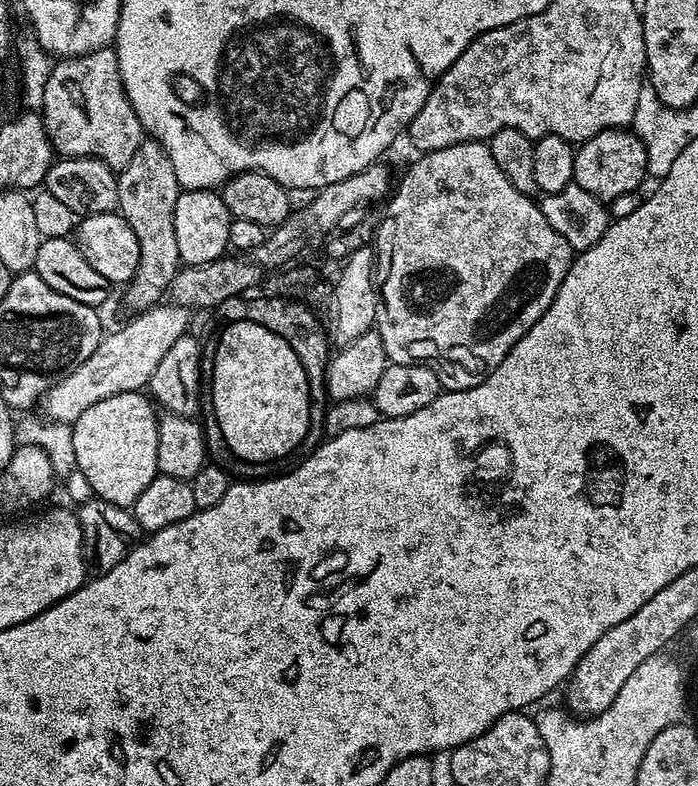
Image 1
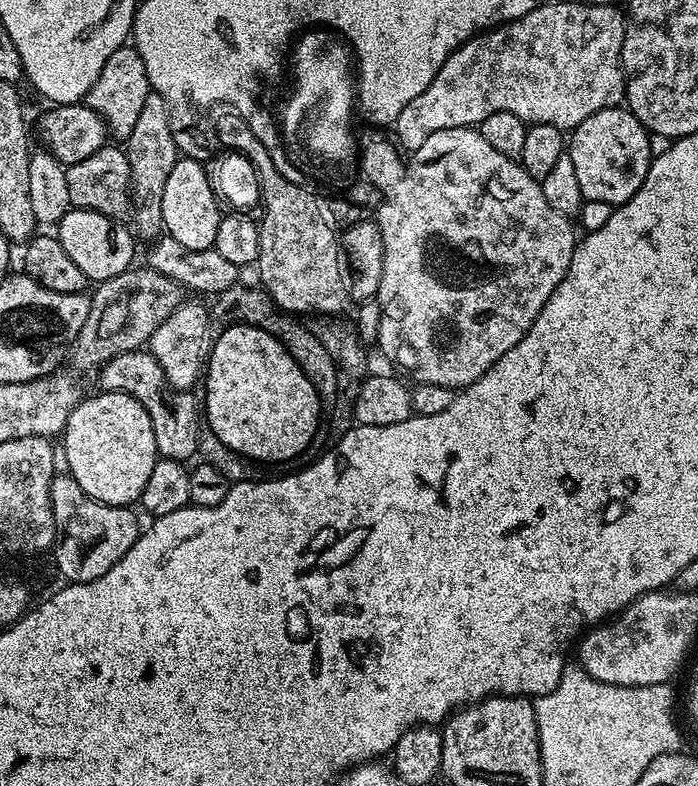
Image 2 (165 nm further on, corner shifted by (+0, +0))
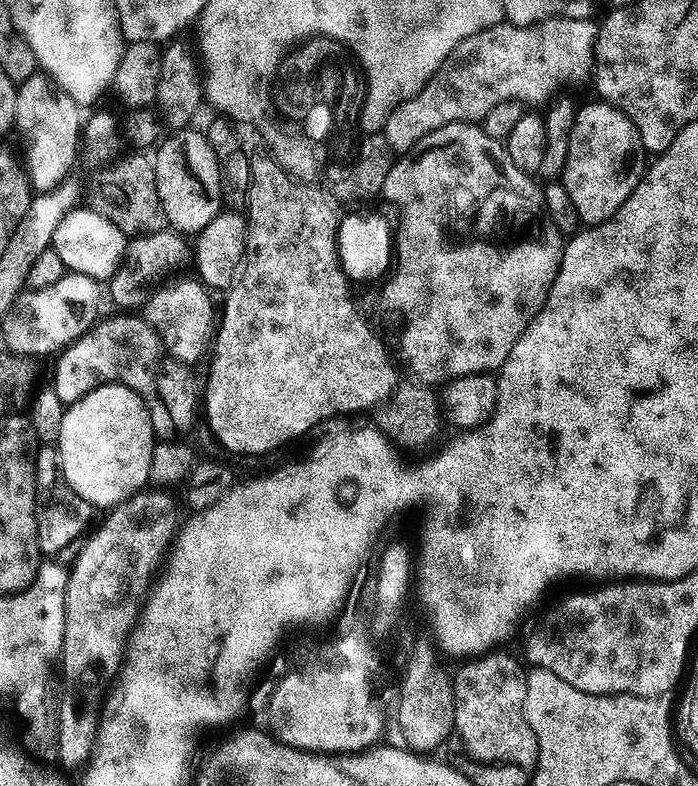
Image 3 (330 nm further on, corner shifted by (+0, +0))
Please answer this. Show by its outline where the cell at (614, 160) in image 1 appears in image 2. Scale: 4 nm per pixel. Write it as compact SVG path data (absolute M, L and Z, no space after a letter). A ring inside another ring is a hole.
M617 106L590 114L586 122L571 129L566 140L566 155L574 162L578 186L585 201L625 204L642 186L652 165L650 133L627 107Z

